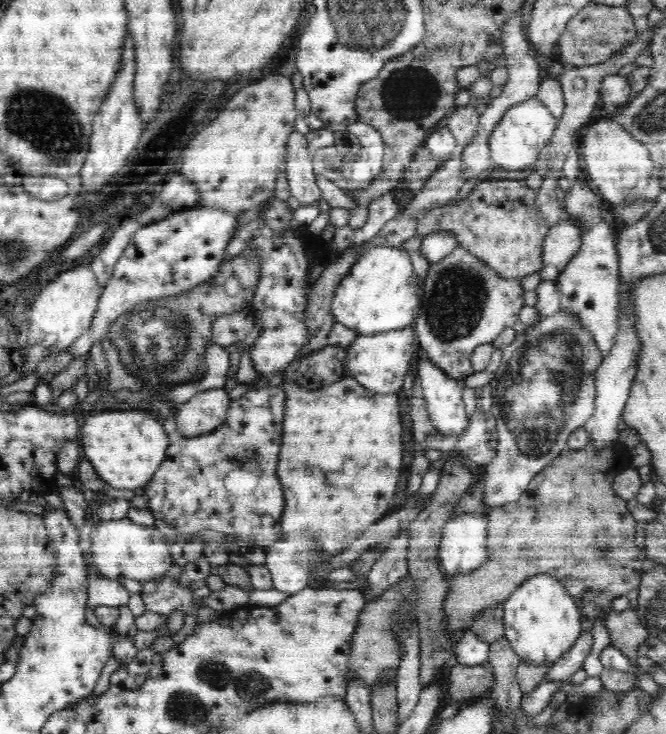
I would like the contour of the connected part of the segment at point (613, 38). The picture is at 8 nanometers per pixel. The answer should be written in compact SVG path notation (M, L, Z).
M592 2L580 8L568 22L557 40L561 63L565 66L594 66L607 62L636 38L634 18L625 6L608 6Z

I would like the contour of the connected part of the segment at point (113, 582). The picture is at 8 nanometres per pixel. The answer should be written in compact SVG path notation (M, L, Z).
M94 570L89 571L87 606L95 609L97 606L124 606L130 598L128 592L116 579L102 577Z

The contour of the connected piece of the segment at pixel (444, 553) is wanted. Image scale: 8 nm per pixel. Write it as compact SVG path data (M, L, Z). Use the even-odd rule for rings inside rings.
M460 514L448 519L442 528L442 537L438 546L438 558L442 573L448 578L456 574L466 574L480 568L492 556L488 552L488 517L477 514Z

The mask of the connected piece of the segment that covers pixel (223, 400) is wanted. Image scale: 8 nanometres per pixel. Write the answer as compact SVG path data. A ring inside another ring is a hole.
M225 388L198 392L175 414L180 436L195 438L214 432L226 422L231 402L229 392Z

